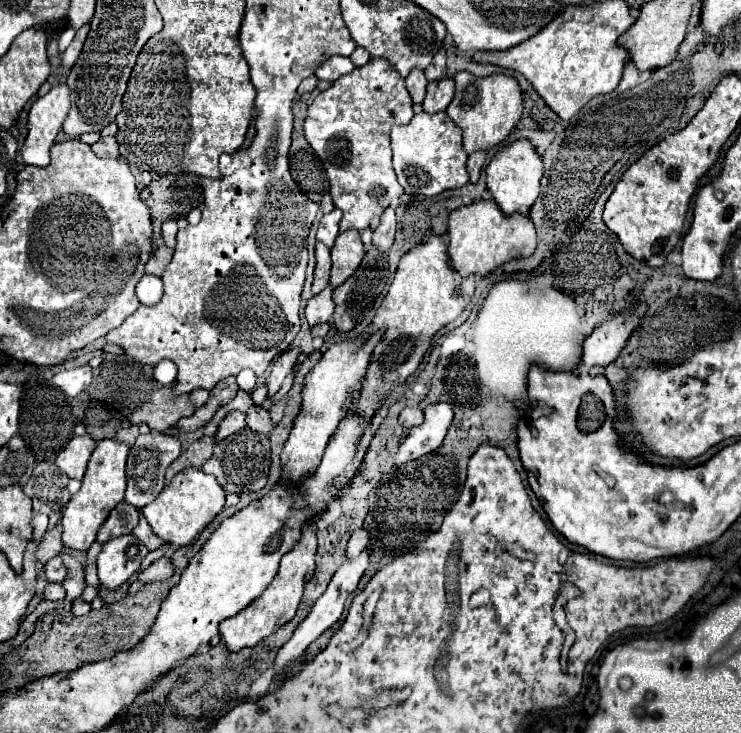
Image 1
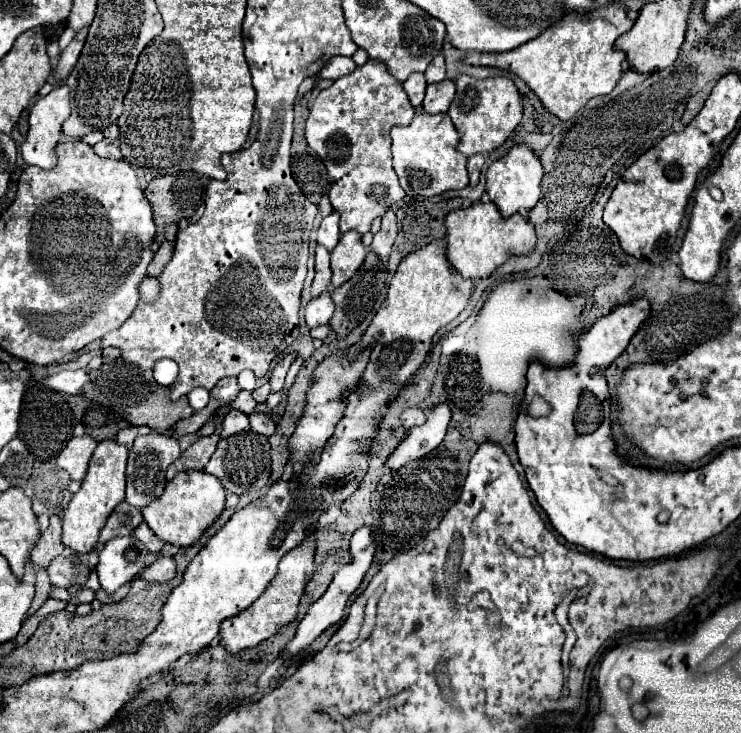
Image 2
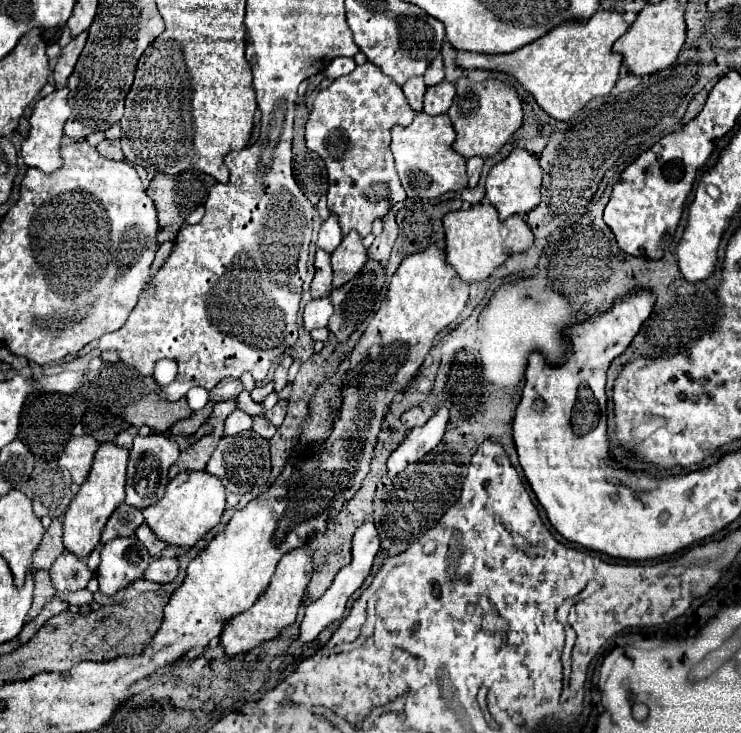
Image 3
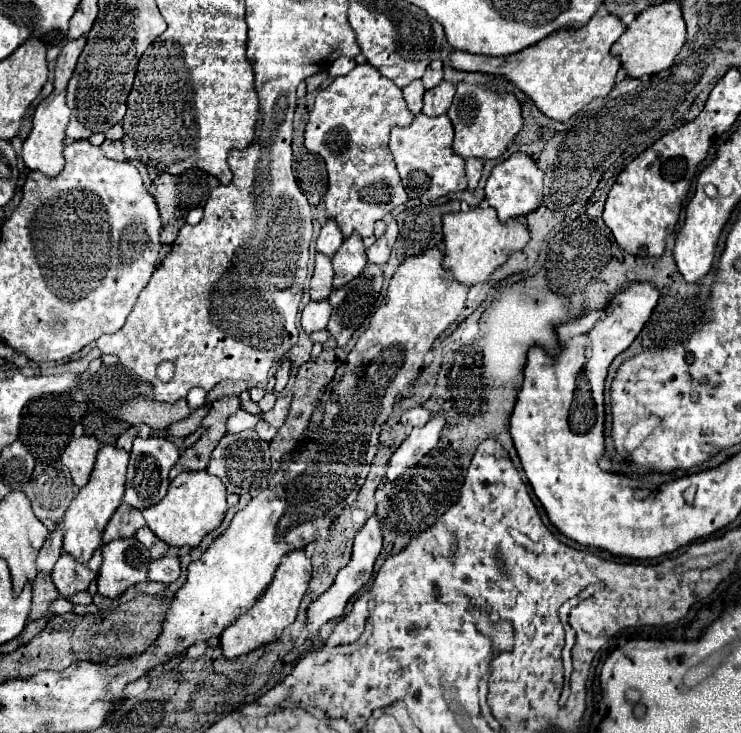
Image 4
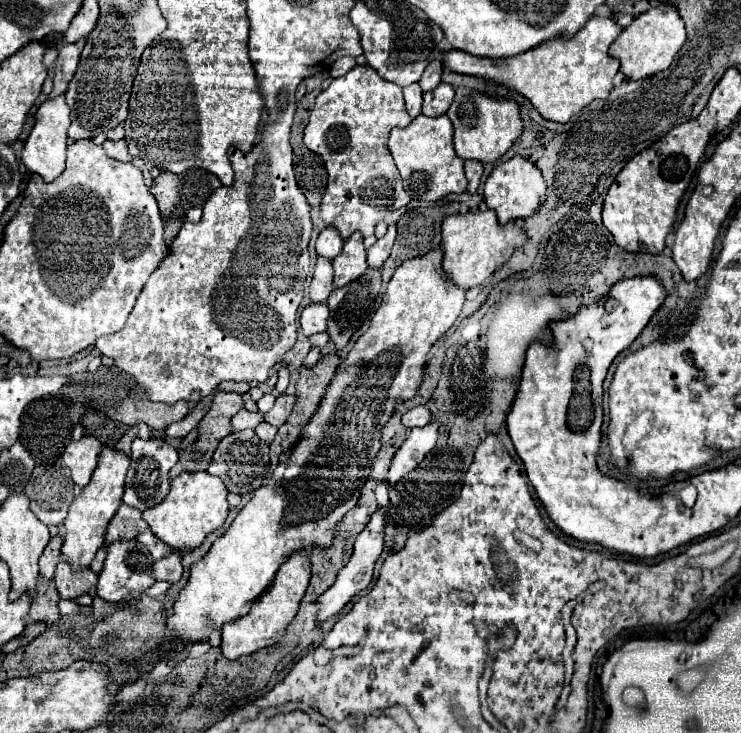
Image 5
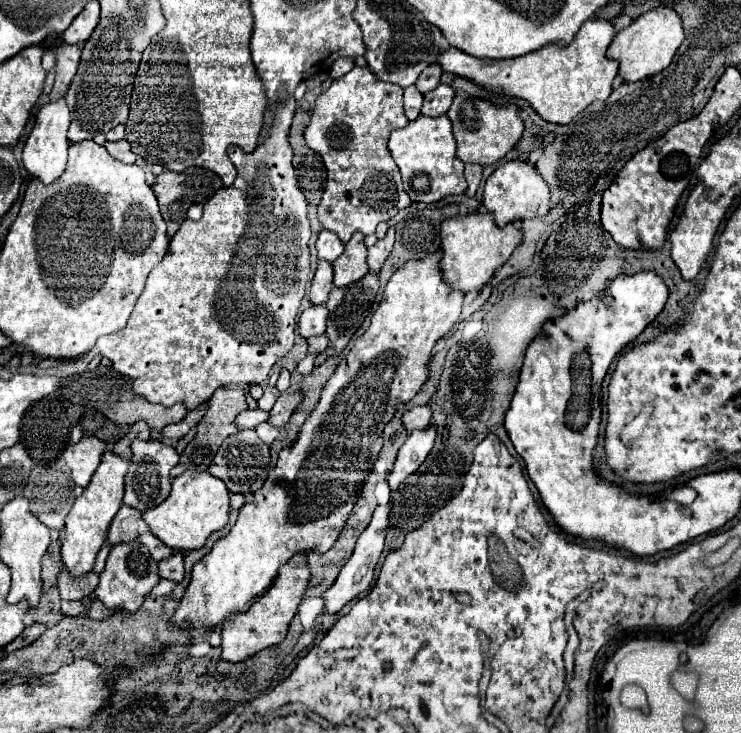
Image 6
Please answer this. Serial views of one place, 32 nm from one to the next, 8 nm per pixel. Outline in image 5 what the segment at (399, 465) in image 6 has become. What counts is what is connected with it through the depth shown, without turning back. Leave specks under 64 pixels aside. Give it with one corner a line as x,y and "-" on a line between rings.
432,420
424,428
414,428
410,432
406,442
396,452
392,466
388,470
390,484
398,484
400,480
404,480
404,476
408,472
418,468
418,464
424,460
424,456
434,448
436,438
438,438
438,428
440,428
440,422

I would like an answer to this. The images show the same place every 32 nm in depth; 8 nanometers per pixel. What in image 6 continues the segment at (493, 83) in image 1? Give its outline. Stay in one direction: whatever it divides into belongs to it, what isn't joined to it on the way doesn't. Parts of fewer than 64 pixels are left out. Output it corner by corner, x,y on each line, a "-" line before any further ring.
458,92
454,96
454,102
448,110
448,116
454,124
454,138
458,144
456,156
462,162
480,164
480,166
492,166
498,160
502,160
520,140
522,136
522,120
518,116
518,108
514,104
508,106
496,106
492,102
480,100
480,98
468,98
468,94

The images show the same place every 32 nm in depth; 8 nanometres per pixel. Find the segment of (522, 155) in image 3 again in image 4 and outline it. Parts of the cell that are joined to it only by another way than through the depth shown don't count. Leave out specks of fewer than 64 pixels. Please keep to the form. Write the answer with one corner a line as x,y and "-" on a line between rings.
512,154
508,160
494,166
484,186
486,202
498,212
500,222
506,222
510,218
528,216
530,212
534,212
542,204
542,196
544,196
542,190
544,190
542,172
528,154

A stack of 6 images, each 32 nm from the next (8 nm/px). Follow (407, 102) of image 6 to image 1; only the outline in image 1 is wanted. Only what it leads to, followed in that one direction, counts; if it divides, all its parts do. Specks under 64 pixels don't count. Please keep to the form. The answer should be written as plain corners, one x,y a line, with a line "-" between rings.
414,68
414,70
408,74
408,78
406,78
406,90
408,90
408,94
410,94
410,98
412,98
414,104
420,104
420,102
424,100
426,84
428,84
428,80
426,80
426,76
424,76
422,70

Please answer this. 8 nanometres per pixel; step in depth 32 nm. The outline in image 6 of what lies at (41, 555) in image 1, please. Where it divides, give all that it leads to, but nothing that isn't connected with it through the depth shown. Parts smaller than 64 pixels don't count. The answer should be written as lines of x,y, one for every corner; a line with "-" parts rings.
52,542
50,548
48,548
48,554
46,554
44,560
42,560
42,580
44,580
44,588
46,588
46,590
56,584
60,572
62,572
60,542

